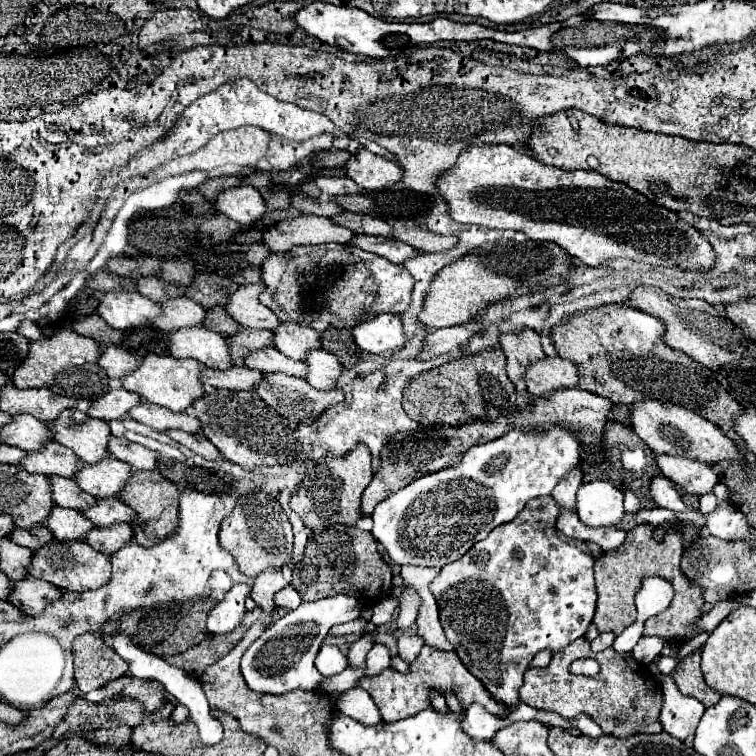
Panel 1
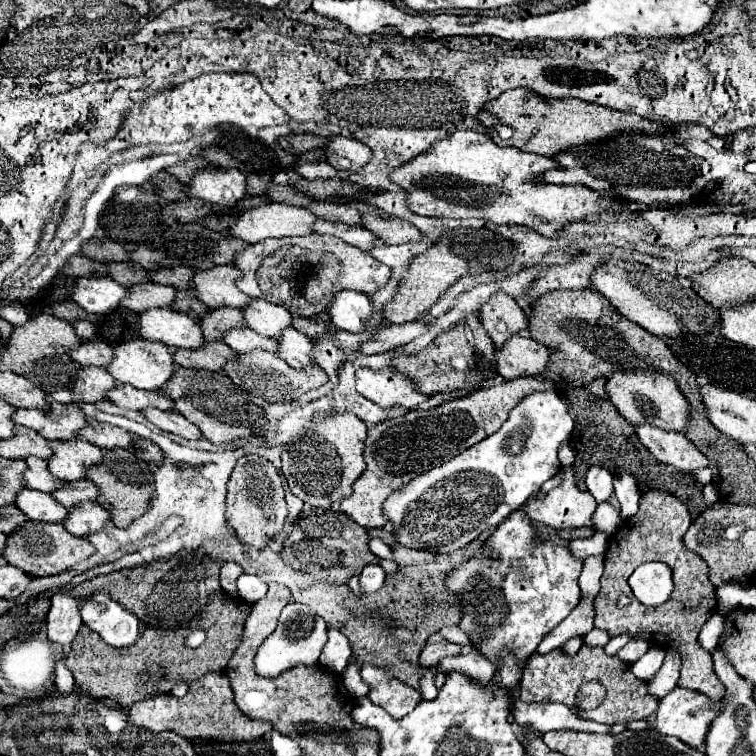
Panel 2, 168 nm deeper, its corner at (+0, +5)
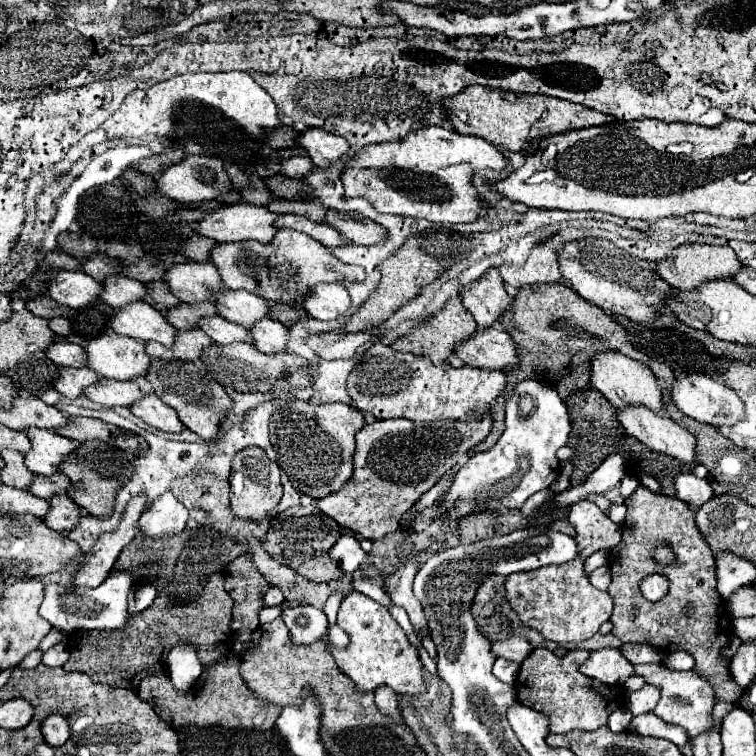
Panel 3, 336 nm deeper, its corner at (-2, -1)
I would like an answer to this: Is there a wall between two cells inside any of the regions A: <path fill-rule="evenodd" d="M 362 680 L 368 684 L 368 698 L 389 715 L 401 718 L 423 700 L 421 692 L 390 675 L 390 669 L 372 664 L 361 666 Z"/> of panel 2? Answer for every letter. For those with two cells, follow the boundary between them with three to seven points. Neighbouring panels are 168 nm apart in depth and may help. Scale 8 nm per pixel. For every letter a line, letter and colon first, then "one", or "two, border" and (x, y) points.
A: one

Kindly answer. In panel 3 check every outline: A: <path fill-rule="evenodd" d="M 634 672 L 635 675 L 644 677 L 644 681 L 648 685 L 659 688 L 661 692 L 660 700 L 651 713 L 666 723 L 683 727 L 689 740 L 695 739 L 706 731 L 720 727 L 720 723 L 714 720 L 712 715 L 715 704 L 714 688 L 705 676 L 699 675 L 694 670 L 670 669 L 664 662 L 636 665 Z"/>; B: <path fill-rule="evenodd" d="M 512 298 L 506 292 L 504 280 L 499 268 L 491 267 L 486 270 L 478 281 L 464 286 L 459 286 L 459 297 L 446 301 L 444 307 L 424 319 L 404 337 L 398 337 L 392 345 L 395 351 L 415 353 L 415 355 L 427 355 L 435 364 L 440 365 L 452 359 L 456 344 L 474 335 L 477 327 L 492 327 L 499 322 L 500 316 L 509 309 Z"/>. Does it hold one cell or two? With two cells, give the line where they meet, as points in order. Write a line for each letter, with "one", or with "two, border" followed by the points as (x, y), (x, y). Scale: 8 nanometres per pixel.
A: one
B: two, border (460, 297), (461, 304), (475, 320), (477, 326)

